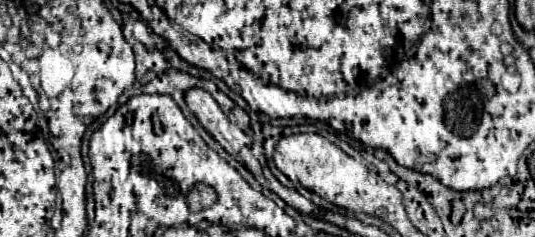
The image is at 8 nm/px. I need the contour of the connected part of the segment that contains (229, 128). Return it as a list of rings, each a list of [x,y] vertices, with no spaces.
[[[188,89],[184,93],[188,109],[196,115],[200,125],[224,147],[232,157],[238,157],[244,147],[252,145],[252,139],[238,129],[234,123],[228,121],[228,117],[222,113],[218,103],[212,99],[210,93],[204,89]]]

